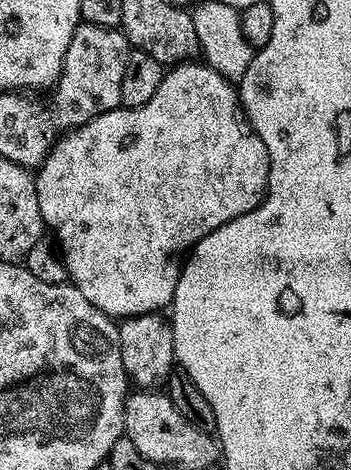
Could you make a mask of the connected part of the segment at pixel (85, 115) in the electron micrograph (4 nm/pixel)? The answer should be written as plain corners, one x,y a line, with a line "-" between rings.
81,22
74,37
70,37
62,73
47,96
48,107
40,107
32,115
33,137
40,143
51,145
61,133
86,125
102,113
117,110
121,106
122,76
129,50
130,44
123,31

